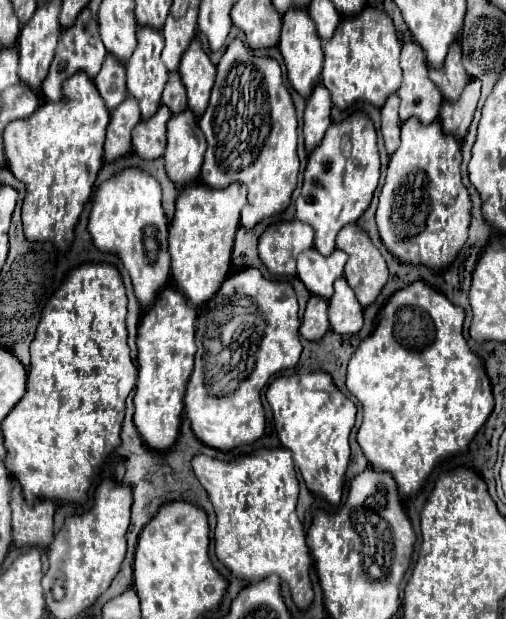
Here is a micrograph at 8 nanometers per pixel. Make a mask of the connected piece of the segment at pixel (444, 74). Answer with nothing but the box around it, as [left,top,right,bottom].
[429,44,471,102]

